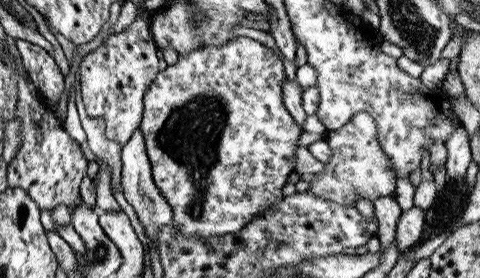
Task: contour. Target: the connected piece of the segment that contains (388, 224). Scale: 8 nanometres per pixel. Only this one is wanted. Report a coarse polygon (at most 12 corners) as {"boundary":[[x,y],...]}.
{"boundary":[[393,196],[373,200],[383,248],[395,242],[395,228],[403,212]]}

